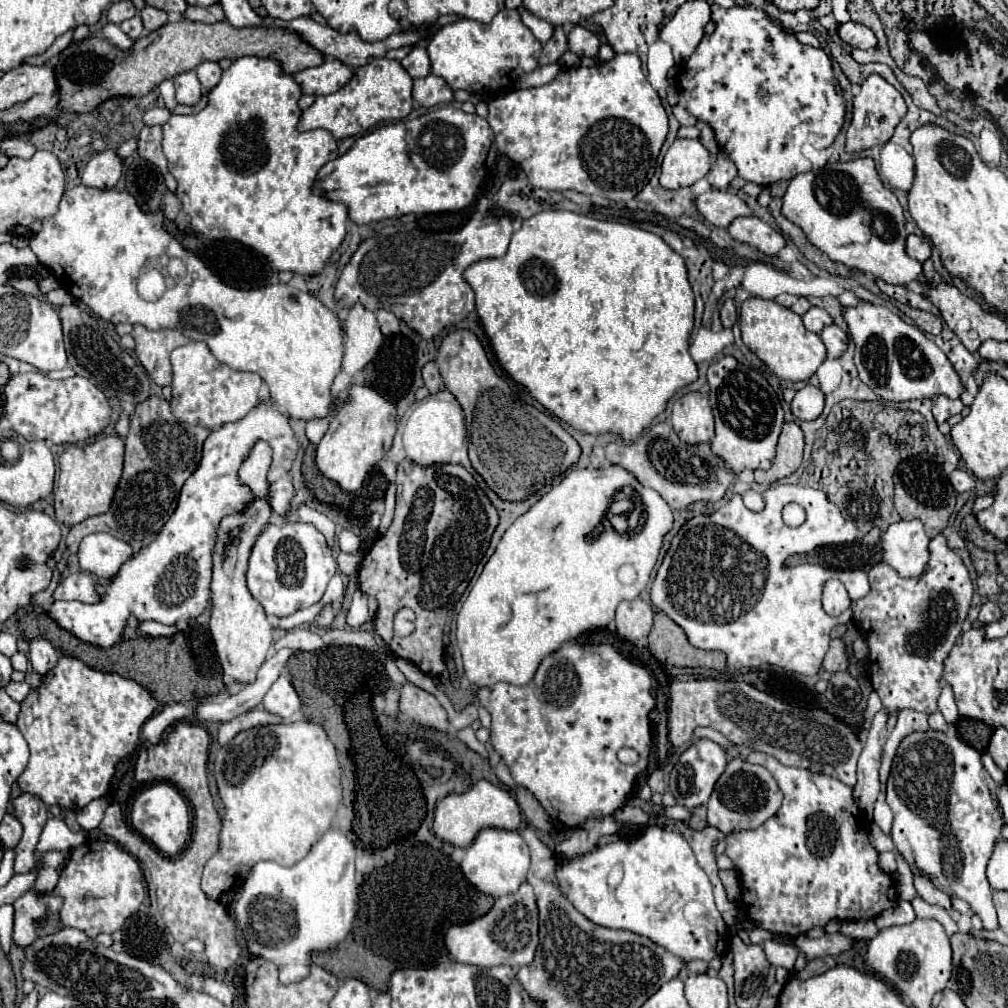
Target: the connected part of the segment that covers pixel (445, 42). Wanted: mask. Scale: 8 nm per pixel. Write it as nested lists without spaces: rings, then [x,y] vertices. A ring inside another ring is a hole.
[[[504,8],[492,18],[486,30],[478,22],[466,18],[442,26],[434,38],[430,38],[426,50],[430,58],[430,72],[444,78],[452,90],[462,88],[470,94],[484,94],[508,88],[522,74],[536,70],[542,44],[532,30],[522,24],[518,10]]]

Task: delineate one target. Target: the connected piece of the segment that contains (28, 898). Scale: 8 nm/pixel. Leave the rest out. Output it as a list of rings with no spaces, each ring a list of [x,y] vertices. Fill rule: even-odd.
[[[34,890],[24,894],[14,902],[14,942],[18,946],[28,946],[38,938],[38,934],[52,934],[62,928],[58,922],[58,906],[62,898],[54,894],[36,896]]]

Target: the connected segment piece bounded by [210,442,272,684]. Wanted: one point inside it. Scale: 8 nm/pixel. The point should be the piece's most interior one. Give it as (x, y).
(242, 634)

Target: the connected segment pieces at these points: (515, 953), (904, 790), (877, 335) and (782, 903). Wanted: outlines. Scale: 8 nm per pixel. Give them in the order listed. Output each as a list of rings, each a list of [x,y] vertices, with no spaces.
[[[524,882],[518,892],[498,898],[490,914],[474,922],[468,922],[466,926],[450,926],[450,930],[446,930],[444,942],[448,952],[454,956],[454,960],[464,964],[474,964],[474,966],[508,964],[512,968],[532,964],[538,946],[538,908],[532,886]]]
[[[928,730],[906,736],[900,742],[900,748],[892,762],[886,802],[894,812],[890,836],[894,840],[896,852],[910,864],[912,874],[926,876],[940,890],[948,892],[954,898],[962,898],[982,920],[986,930],[996,930],[998,918],[992,904],[992,890],[986,880],[986,864],[994,852],[996,842],[1000,840],[1004,816],[996,798],[996,784],[982,766],[980,752],[962,742],[958,736],[948,736],[944,732]]]
[[[868,302],[844,308],[844,320],[856,346],[854,358],[858,376],[874,390],[878,398],[906,402],[916,398],[932,398],[938,394],[944,394],[950,400],[962,396],[964,384],[960,382],[960,376],[952,368],[950,360],[918,326],[904,322],[886,306]]]
[[[750,752],[750,756],[746,760],[750,760],[752,764],[760,764],[760,766],[768,768],[774,774],[774,778],[778,780],[780,790],[784,792],[784,800],[782,800],[780,810],[772,818],[768,818],[762,826],[758,826],[754,830],[736,830],[736,832],[730,832],[726,836],[726,850],[724,850],[724,854],[736,864],[736,870],[740,874],[740,884],[742,884],[742,902],[744,902],[744,906],[748,910],[748,916],[754,920],[754,924],[758,928],[764,928],[764,930],[768,930],[772,934],[786,934],[786,936],[794,936],[796,938],[800,934],[806,934],[814,926],[824,928],[830,920],[874,920],[878,914],[882,914],[884,910],[888,910],[888,908],[892,908],[896,904],[894,880],[892,880],[890,874],[882,872],[880,866],[878,866],[878,852],[876,852],[876,848],[868,840],[868,832],[866,832],[868,828],[862,822],[862,812],[860,812],[860,808],[856,806],[856,802],[852,798],[852,788],[848,788],[846,784],[842,784],[836,778],[830,778],[826,774],[814,774],[810,770],[784,766],[778,760],[774,760],[774,758],[770,758],[768,754],[762,754],[762,752]]]

